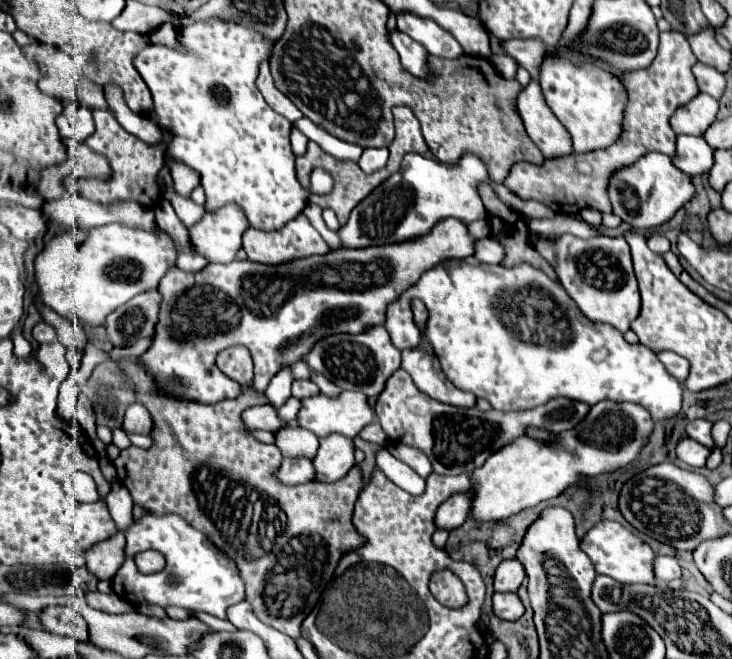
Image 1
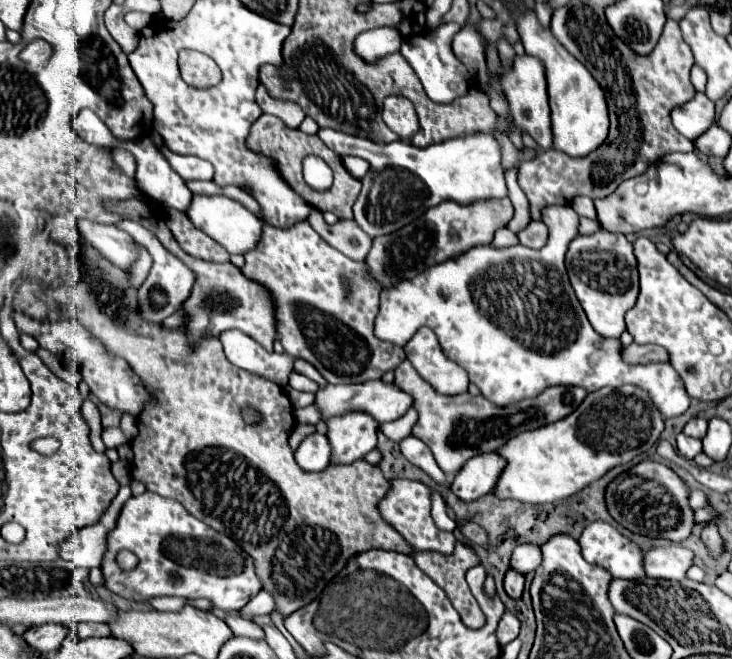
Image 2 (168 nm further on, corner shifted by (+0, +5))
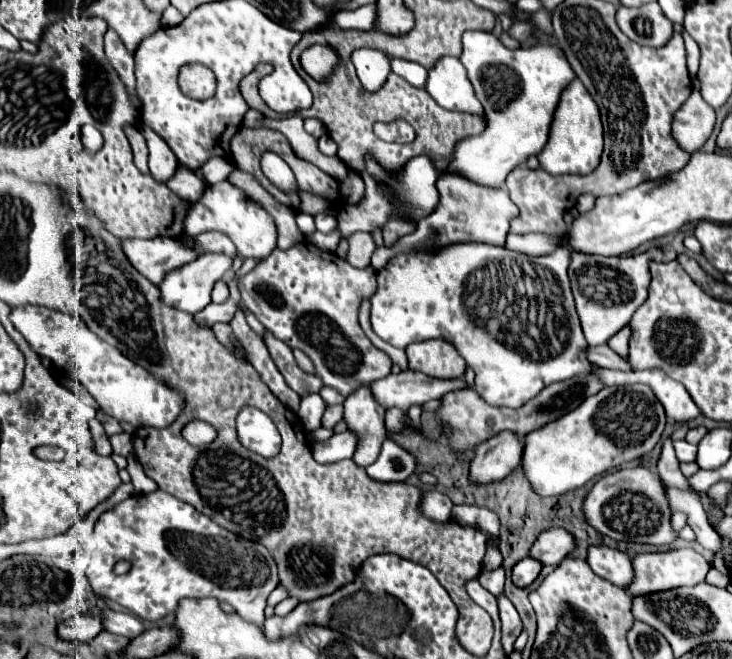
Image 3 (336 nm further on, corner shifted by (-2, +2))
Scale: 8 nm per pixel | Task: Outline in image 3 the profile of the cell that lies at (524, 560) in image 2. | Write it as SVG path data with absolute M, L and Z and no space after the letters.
M547 529L531 545L529 557L535 557L535 561L539 561L541 565L557 565L573 547L575 547L575 541L569 531Z

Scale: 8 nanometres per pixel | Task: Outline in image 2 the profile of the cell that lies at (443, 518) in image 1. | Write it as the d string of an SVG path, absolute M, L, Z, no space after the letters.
M499 452L477 454L469 458L469 462L457 472L451 490L465 502L477 500L493 490L505 464L507 460L501 458Z

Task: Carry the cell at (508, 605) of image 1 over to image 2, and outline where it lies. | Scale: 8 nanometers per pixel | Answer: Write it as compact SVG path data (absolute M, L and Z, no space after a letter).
M509 570L509 574L505 574L505 590L513 600L521 598L523 586L525 586L525 574L517 570Z

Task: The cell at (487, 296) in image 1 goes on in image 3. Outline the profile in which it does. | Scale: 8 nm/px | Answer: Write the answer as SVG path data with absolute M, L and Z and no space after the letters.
M483 243L449 245L435 255L397 255L377 273L379 287L371 297L371 325L383 341L399 349L423 339L451 341L451 345L455 345L459 355L475 371L475 391L495 407L517 409L551 383L565 381L581 373L595 373L607 387L645 383L663 403L669 421L693 421L701 413L699 407L691 401L687 389L683 389L683 385L679 385L675 379L667 377L667 373L661 369L623 373L603 369L587 361L589 347L587 339L583 337L581 321L571 295L567 267L569 253L563 249L563 245L543 257L529 257L507 247Z

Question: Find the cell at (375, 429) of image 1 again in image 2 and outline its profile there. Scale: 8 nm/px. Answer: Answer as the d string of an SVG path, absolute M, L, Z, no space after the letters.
M411 408L405 416L401 416L395 422L385 422L381 424L381 432L385 432L385 436L389 436L395 442L401 442L403 438L407 438L411 434L411 428L417 422L417 410Z

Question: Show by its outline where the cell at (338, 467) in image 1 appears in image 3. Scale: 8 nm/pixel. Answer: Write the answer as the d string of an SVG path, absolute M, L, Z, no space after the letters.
M369 387L351 393L345 399L343 407L345 407L343 419L347 423L347 429L351 429L355 437L359 437L353 461L361 467L367 467L371 465L371 461L375 461L383 441L387 439L387 429L383 425L385 409L373 399Z

